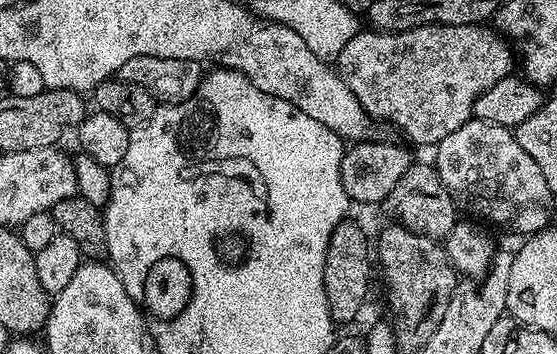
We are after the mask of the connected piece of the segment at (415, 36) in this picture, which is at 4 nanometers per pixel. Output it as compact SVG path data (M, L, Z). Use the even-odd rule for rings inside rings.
M420 24L418 28L402 32L368 31L359 30L351 42L347 42L347 46L336 53L336 71L355 98L359 98L370 117L390 120L417 144L436 146L447 134L458 130L473 116L473 107L479 94L491 90L491 86L510 75L514 71L513 64L515 68L515 52L510 41L485 24Z

